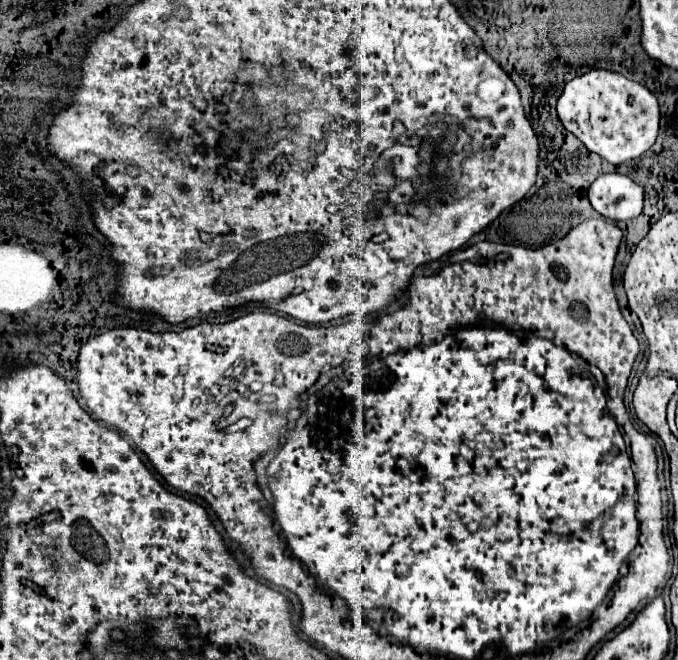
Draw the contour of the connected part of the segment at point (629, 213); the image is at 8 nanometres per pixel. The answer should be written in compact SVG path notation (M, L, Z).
M599 174L589 188L589 200L609 220L631 220L643 210L643 186L625 174Z

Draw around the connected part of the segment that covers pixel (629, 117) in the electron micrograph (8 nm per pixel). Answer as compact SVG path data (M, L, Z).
M591 70L567 82L557 102L557 114L565 130L581 144L611 164L623 164L645 154L657 140L659 104L639 82L609 70Z

